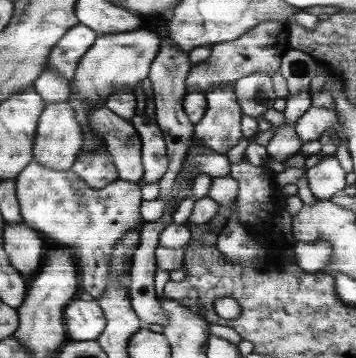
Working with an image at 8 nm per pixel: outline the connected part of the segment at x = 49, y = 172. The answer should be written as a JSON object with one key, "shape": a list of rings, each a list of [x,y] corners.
{"shape":[[[33,161],[16,180],[24,222],[43,235],[50,233],[46,237],[62,241],[63,247],[76,253],[84,271],[85,292],[98,301],[104,299],[111,285],[116,247],[124,241],[124,236],[140,231],[144,221],[144,185],[120,178],[107,188],[94,189],[73,169],[60,171],[39,161]]]}

